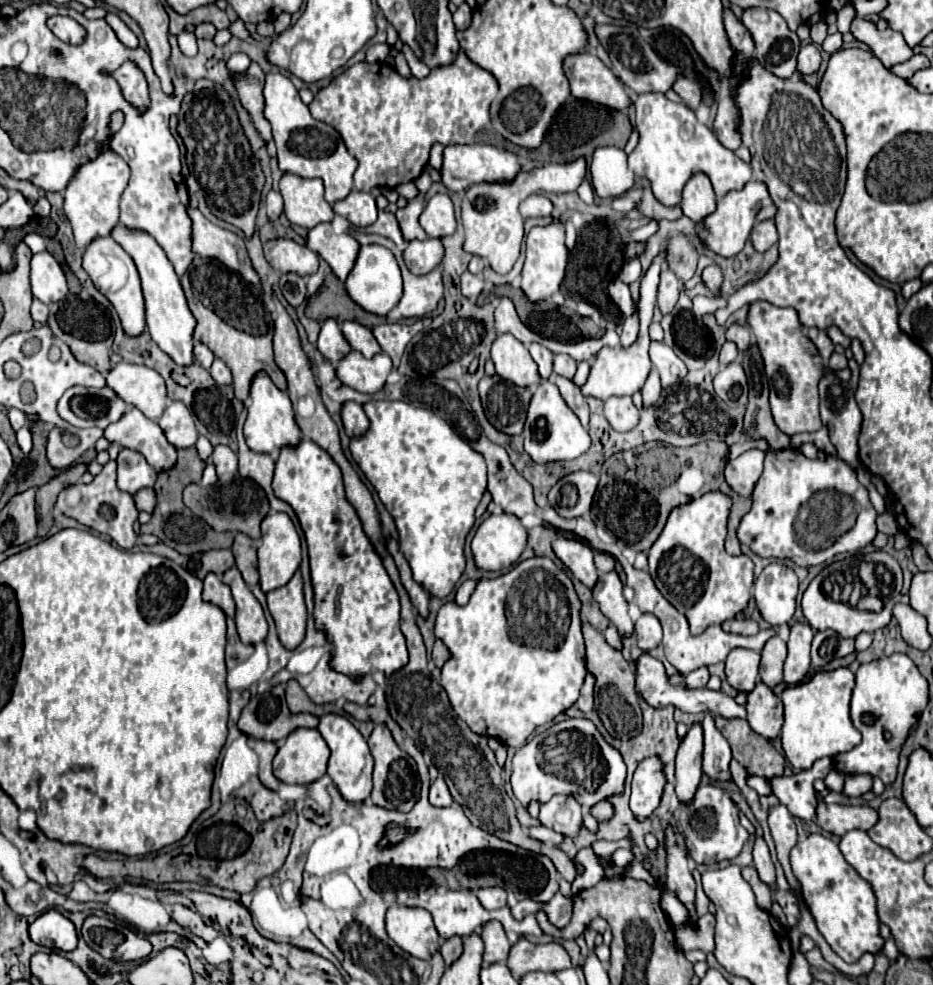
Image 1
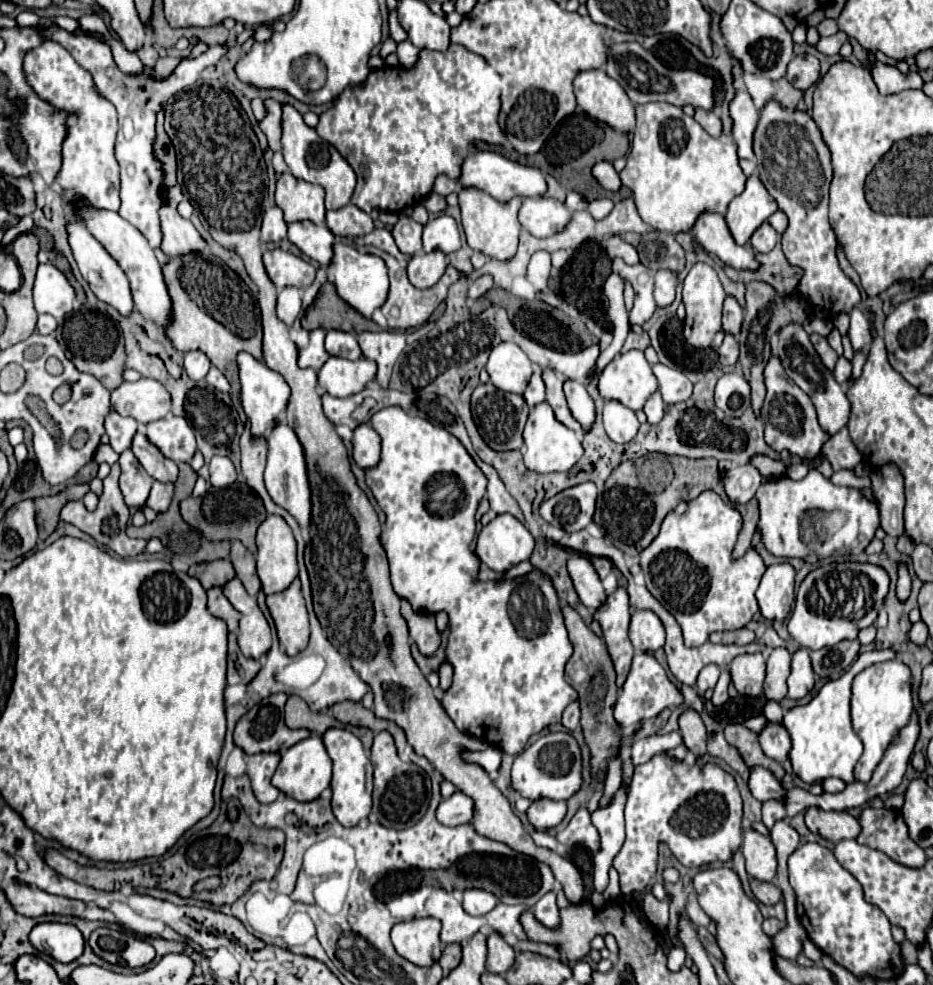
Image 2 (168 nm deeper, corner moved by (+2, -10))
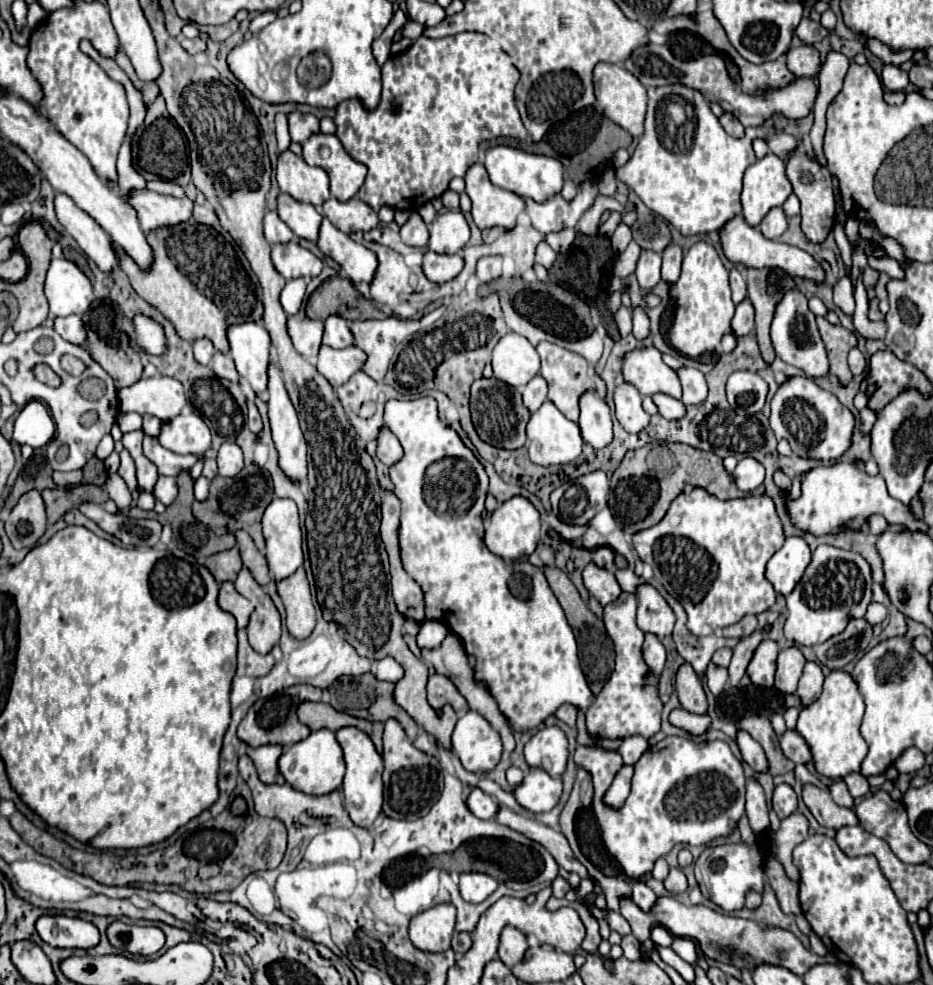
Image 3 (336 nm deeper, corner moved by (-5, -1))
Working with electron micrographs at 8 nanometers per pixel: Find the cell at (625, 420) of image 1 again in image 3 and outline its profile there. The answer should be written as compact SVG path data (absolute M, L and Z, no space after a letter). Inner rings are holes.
M619 383L615 387L615 417L627 433L639 433L649 425L649 415L641 407L639 391L629 383Z

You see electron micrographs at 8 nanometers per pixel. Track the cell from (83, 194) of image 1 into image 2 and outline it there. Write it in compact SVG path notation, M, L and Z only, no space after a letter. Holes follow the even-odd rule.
M46 40L38 48L32 48L24 58L24 76L32 90L56 110L68 112L64 122L66 138L62 142L62 168L58 184L62 188L64 208L74 214L72 202L76 198L88 200L96 208L118 210L120 208L120 168L114 158L114 140L118 132L116 108L110 100L100 96L94 86L92 74L84 70L58 42Z

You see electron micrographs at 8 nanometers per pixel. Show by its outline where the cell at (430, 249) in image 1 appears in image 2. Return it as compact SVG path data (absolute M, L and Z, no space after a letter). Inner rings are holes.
M440 250L416 254L408 264L408 278L416 288L432 288L446 272L446 256Z

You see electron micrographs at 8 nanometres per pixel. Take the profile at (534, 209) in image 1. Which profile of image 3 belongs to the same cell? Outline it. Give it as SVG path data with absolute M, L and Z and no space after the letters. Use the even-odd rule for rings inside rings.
M581 183L579 193L575 199L567 201L559 193L549 197L543 203L531 201L529 197L525 199L525 211L531 217L531 223L537 231L541 233L557 233L567 227L573 227L585 211L589 211L595 203L595 197L599 195L595 183Z

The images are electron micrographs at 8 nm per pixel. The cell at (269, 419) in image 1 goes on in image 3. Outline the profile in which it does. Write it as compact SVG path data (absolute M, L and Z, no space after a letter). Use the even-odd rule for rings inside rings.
M261 323L233 325L227 331L231 343L231 355L241 377L249 381L253 391L267 391L267 369L271 361L269 333Z

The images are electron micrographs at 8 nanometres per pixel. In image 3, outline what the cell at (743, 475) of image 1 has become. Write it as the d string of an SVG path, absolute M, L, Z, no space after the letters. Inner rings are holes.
M745 457L745 459L741 459L739 463L737 463L737 467L735 467L735 471L733 471L733 479L735 479L735 483L737 483L737 487L741 489L741 491L753 491L753 489L757 489L761 483L763 483L763 479L765 479L765 469L763 469L763 465L759 463L759 461L755 461L753 457Z

